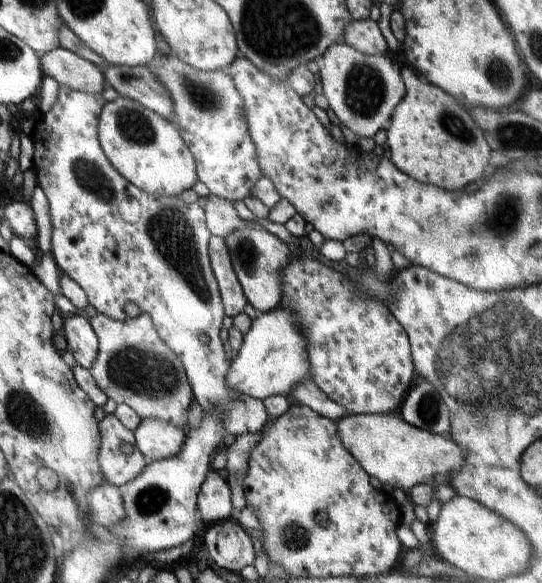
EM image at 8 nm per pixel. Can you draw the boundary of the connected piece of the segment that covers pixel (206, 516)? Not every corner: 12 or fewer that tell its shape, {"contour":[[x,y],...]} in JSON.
{"contour":[[217,470],[206,474],[197,495],[208,525],[233,515],[231,487]]}

